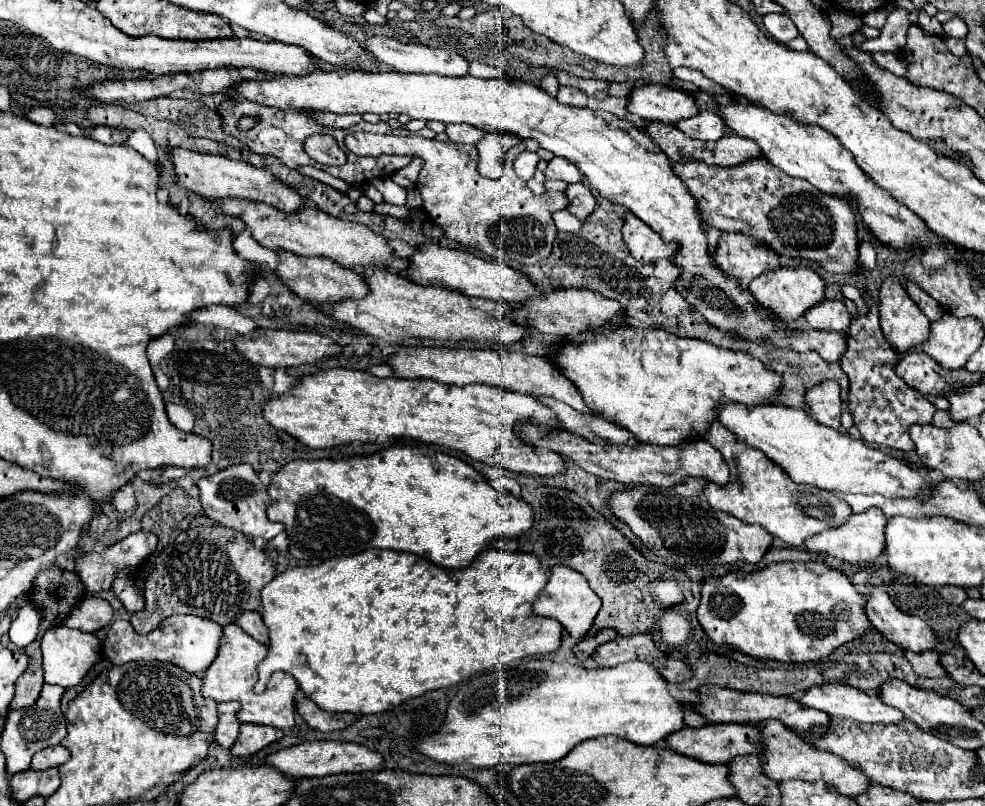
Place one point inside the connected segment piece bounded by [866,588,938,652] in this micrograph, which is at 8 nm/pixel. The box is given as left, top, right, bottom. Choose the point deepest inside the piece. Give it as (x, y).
(905, 631)

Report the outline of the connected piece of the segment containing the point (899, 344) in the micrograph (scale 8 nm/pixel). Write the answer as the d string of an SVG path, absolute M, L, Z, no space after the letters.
M886 278L880 286L880 324L884 338L900 352L924 344L930 332L930 320L906 294L898 278Z

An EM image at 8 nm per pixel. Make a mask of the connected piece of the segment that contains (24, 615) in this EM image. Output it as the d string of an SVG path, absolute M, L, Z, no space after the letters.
M24 606L18 612L16 624L10 626L10 640L20 646L26 648L30 642L34 642L36 634L38 634L38 626L40 626L40 612L32 606Z

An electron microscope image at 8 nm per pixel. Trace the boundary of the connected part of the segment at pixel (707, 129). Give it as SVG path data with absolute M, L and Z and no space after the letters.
M700 110L696 116L692 116L688 120L680 120L674 126L678 126L686 136L698 138L704 142L718 140L726 134L724 120L720 120L720 116L716 116L716 112L708 112L708 110Z

